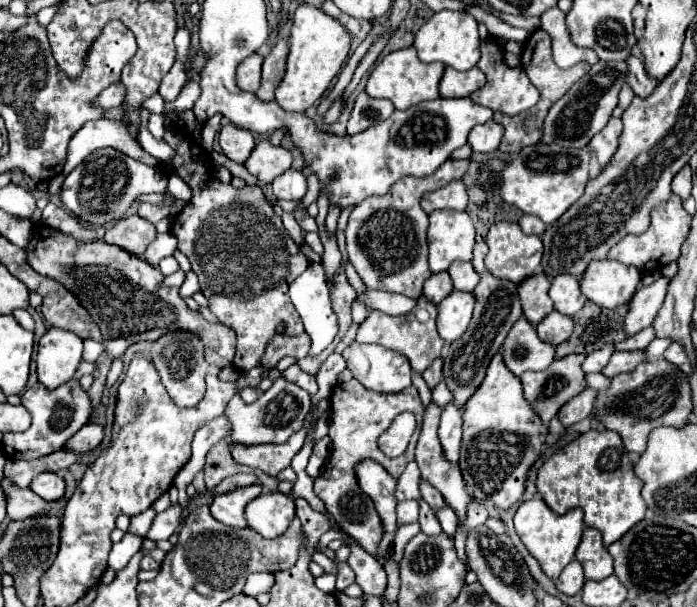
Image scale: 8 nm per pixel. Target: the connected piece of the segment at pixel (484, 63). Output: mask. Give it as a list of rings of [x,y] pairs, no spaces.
[[[496,37],[482,39],[482,41],[480,41],[480,53],[482,53],[482,57],[480,57],[480,61],[478,61],[476,67],[486,75],[486,85],[480,87],[478,91],[474,91],[474,93],[470,95],[472,101],[484,107],[488,107],[494,112],[500,111],[510,116],[520,114],[538,103],[540,91],[528,81],[528,77],[526,77],[524,71],[510,69],[510,67],[504,63],[504,49],[500,47],[500,43],[498,43]]]

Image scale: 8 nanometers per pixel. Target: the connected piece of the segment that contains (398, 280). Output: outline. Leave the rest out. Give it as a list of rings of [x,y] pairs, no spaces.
[[[448,159],[432,175],[402,177],[388,189],[388,193],[368,197],[352,211],[346,227],[348,257],[368,289],[400,293],[414,299],[422,295],[422,285],[432,275],[432,271],[428,267],[426,245],[428,215],[420,207],[420,197],[424,191],[440,189],[452,179],[462,179],[466,167],[466,161]]]

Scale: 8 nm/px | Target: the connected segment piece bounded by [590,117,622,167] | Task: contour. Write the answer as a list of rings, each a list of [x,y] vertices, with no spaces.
[[[612,117],[612,119],[608,121],[608,125],[606,125],[598,135],[592,137],[590,145],[592,145],[592,149],[596,151],[598,161],[602,163],[602,167],[612,159],[612,153],[616,151],[618,135],[620,135],[620,133],[622,133],[622,121],[616,119],[616,117]]]

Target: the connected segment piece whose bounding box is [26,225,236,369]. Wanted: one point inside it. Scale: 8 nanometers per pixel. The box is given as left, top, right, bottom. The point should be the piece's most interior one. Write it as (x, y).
(124, 294)

